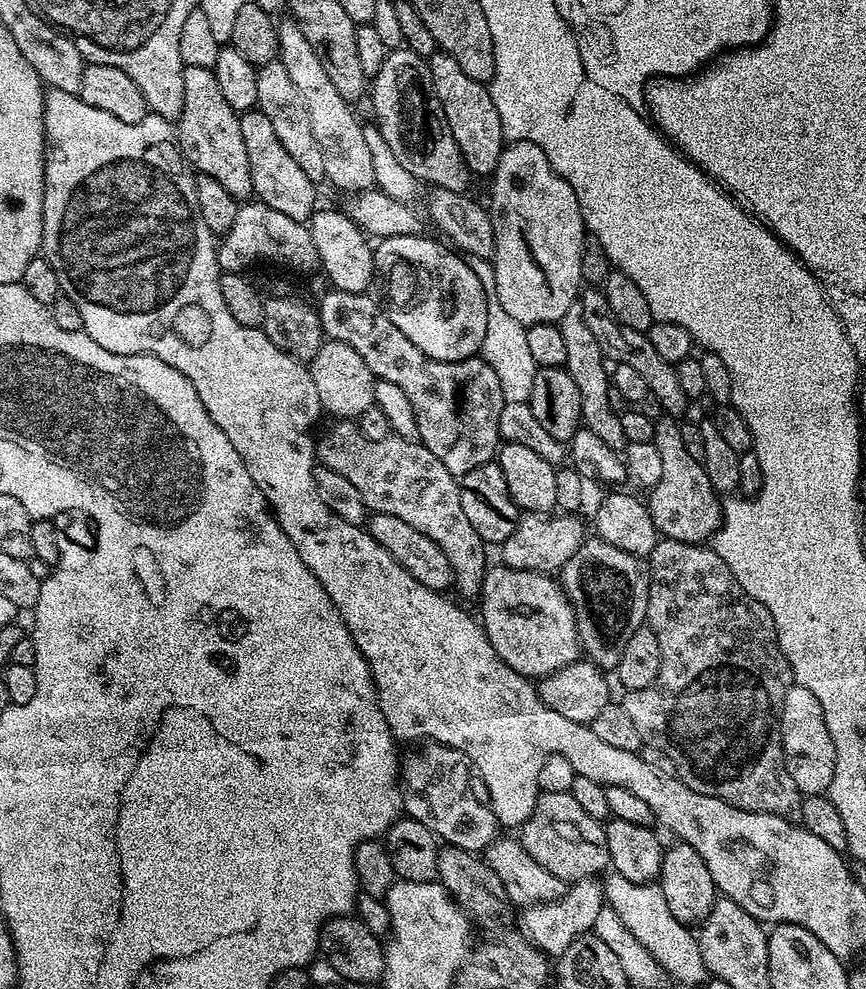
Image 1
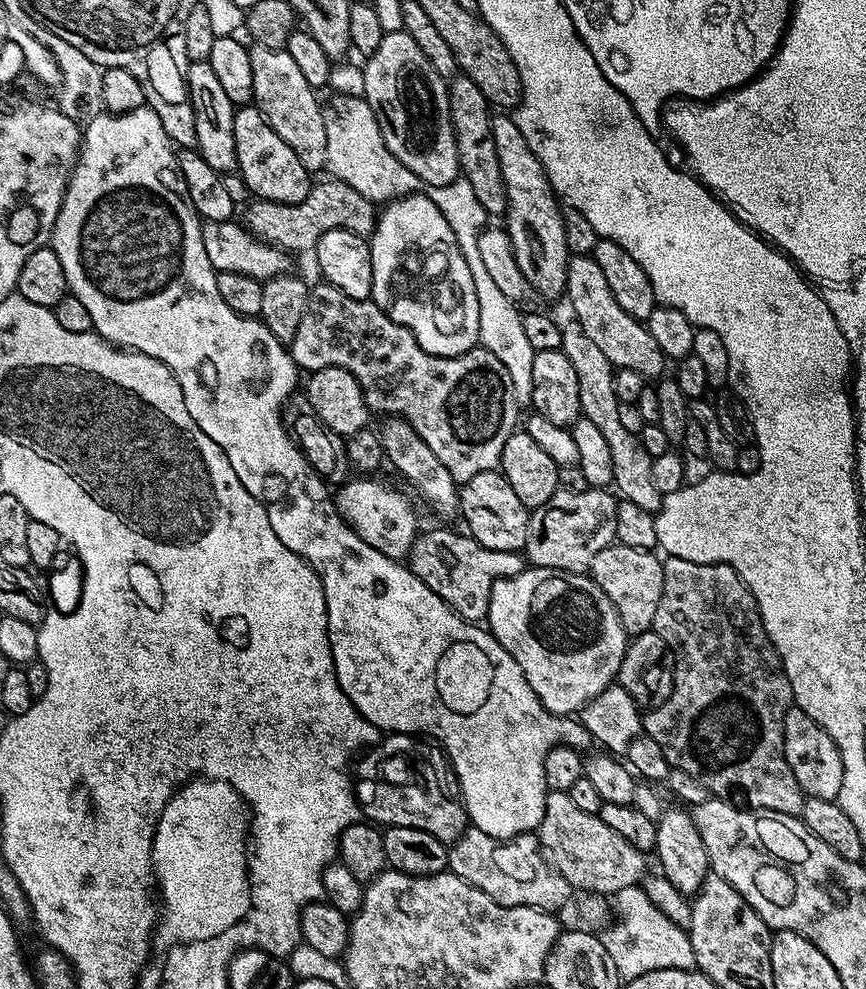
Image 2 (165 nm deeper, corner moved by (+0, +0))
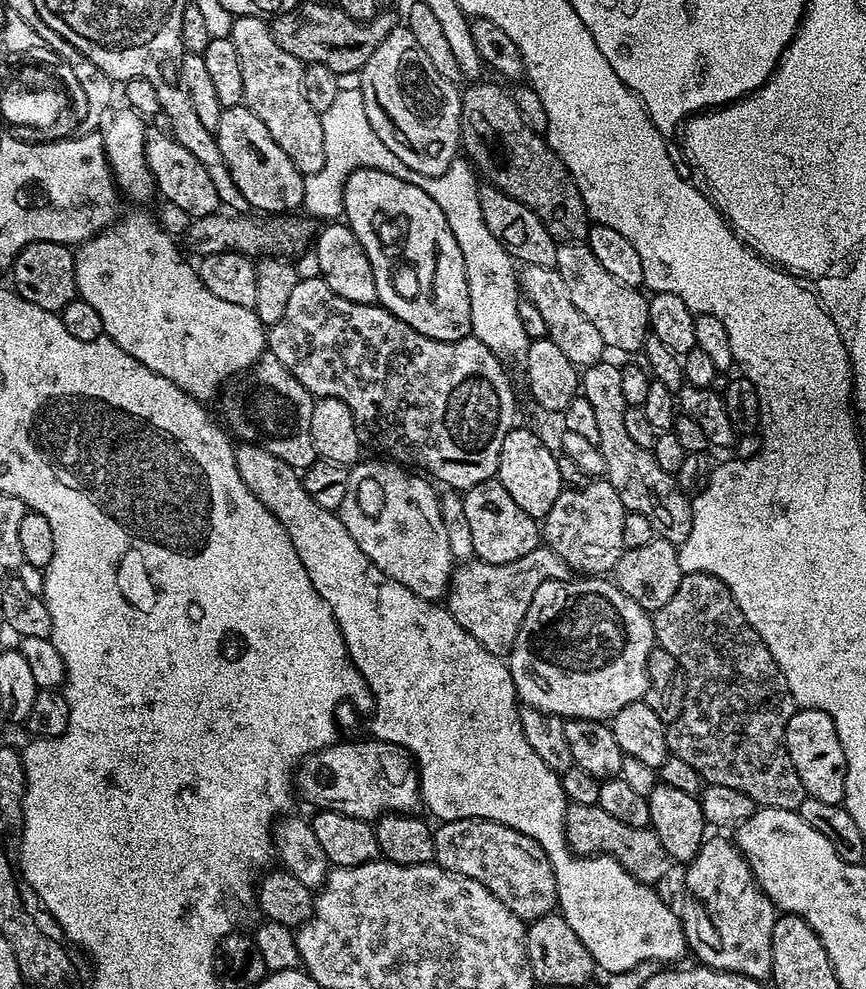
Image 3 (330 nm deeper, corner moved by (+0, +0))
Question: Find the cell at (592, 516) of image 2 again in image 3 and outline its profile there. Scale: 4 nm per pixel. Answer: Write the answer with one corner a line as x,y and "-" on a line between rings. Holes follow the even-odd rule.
596,478
584,488
568,488
561,491
558,502
550,506
550,514
546,514
542,521
542,540
547,547
554,550
560,558
568,563
569,569
580,574
608,574
615,569
618,558
624,553
622,542
622,522
626,509
622,498
618,498
618,490
608,483
607,479

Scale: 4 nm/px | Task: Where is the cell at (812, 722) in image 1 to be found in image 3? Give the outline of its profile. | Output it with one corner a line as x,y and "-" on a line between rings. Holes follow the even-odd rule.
800,708
793,711
790,722
786,722
784,741
790,754
790,762
794,762
798,778
802,778
805,793
818,802
843,804
848,767
842,742
838,742
838,730
834,730
830,714
817,708

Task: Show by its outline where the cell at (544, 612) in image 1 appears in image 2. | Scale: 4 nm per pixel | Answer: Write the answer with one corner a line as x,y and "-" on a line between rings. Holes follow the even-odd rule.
531,566
525,567
524,571
514,574
510,578
502,578
498,582
494,582
494,590
490,590
486,628
491,632
493,638
507,650
510,658
514,658
514,662
518,662
518,666
522,666
522,674
526,674
526,682
530,682
530,690
534,690
534,694
538,694
542,706
546,706
546,710
553,716
572,716
579,713
580,709
586,707
595,696
602,694
602,690
613,687
614,681
619,677
622,658
626,654
630,639
630,634
624,629
618,618
618,610
614,610
614,604
610,602
610,598
606,598
606,594
592,580
591,575

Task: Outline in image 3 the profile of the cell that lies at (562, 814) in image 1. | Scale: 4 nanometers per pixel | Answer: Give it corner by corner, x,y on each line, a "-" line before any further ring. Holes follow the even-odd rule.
569,803
564,819
564,833
568,839
568,847
581,858
591,858
601,854
612,856
638,882
649,886
659,885
659,880
668,872
670,857
666,854
666,846
658,842
656,833
651,827
635,828
626,826
626,822
618,822
611,814
606,814
599,804
582,806

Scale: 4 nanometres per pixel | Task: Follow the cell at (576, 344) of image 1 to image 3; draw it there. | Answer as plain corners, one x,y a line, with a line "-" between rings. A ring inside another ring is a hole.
605,358
598,364
583,369
580,387
586,402
594,409
598,426
598,444
604,459
604,476
608,483
618,490
618,498
622,498
625,509
634,514
642,514
650,522
653,533
661,540
669,540
677,546
690,538
692,525
692,500
689,493
681,492
675,475
662,466
654,458
650,450
643,449
629,437
625,429
625,415
628,408
626,398
622,398
621,365
611,364

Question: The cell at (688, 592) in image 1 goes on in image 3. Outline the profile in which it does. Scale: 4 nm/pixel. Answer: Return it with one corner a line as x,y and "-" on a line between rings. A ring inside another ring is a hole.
689,572
678,582
678,590
674,590
674,598
670,598
670,602
666,602
666,606
659,608
652,616
652,628
656,631
656,644
670,654
674,654
674,658
680,663
680,668
686,677
682,714
678,714
676,721
667,725
666,728
669,753
682,758
682,762
687,762
689,766
694,766
694,770
698,770
701,781
707,782
709,785
730,786
734,790
740,790
748,795
756,806
790,810
791,812
800,809
802,802
806,799
806,793
802,786
802,778
798,778
798,770
794,770
794,762
790,762
790,754
786,750
786,742
784,741
786,722
790,722
792,717
794,701
788,689
786,678
782,674
778,662
774,662
766,642
762,642
762,638
750,626
750,622
746,622
742,610
738,610
738,606
732,597
732,589
728,588
718,578
714,578
705,572

